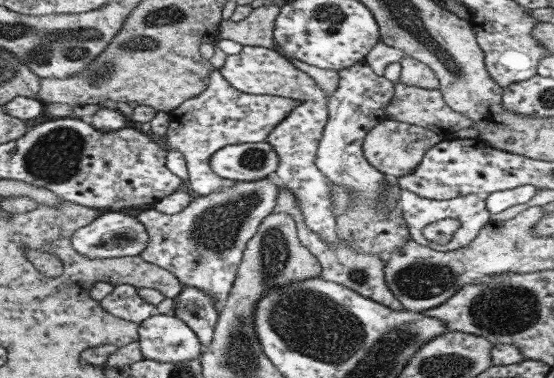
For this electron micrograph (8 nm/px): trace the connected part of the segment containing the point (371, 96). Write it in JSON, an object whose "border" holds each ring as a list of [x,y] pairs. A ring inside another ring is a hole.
{"border":[[[360,60],[338,71],[337,90],[328,97],[328,121],[319,140],[315,165],[327,177],[329,184],[342,184],[351,193],[351,204],[336,218],[338,238],[348,242],[359,255],[375,254],[385,262],[411,238],[401,208],[383,210],[383,195],[389,177],[379,173],[365,159],[362,144],[368,132],[383,119],[384,108],[394,95],[394,83],[372,71],[369,63]]]}

